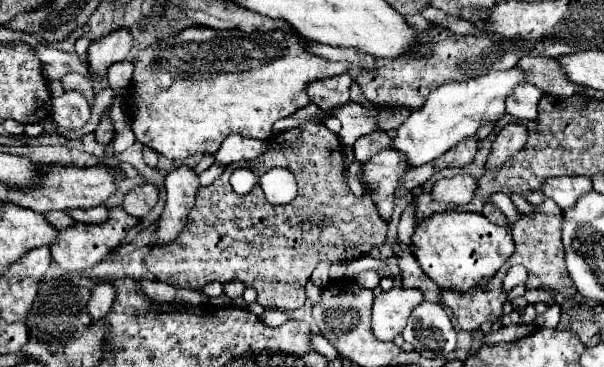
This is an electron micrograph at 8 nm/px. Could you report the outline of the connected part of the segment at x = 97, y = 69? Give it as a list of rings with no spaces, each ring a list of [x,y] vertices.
[[[120,28],[108,36],[92,40],[86,54],[90,76],[104,78],[112,64],[128,58],[130,48],[132,48],[132,32],[128,28]]]

